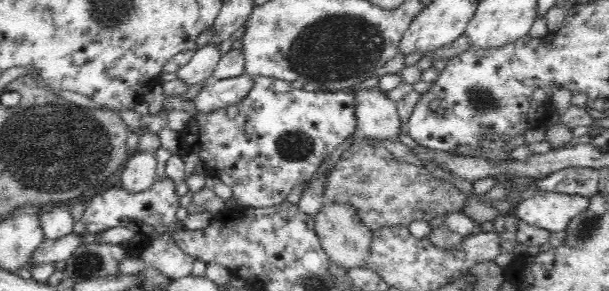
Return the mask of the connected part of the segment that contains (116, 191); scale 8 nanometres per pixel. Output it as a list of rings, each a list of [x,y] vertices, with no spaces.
[[[158,178],[151,188],[142,192],[129,192],[123,188],[110,188],[92,198],[86,204],[86,209],[81,219],[88,229],[89,233],[104,232],[114,226],[126,226],[130,230],[142,235],[152,235],[152,233],[162,226],[167,226],[167,232],[172,233],[176,230],[186,229],[182,221],[176,218],[176,210],[180,206],[180,196],[176,194],[176,183],[170,178]]]

